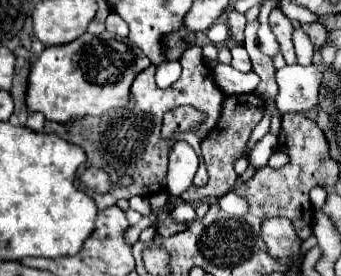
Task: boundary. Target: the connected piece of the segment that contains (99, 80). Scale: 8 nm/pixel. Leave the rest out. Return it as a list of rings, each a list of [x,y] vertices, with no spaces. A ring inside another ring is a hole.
[[[107,30],[97,36],[85,32],[65,46],[47,46],[33,58],[27,108],[29,112],[43,112],[47,120],[55,122],[67,122],[69,118],[85,114],[103,116],[111,108],[123,108],[129,104],[133,78],[147,66],[151,66],[149,58],[129,38],[121,38]]]

